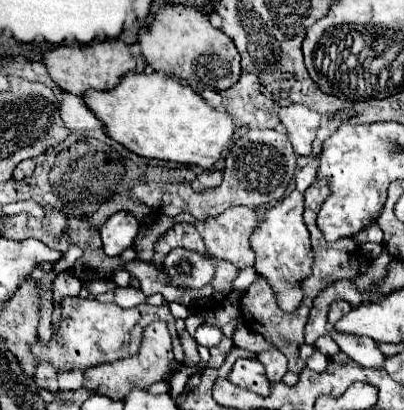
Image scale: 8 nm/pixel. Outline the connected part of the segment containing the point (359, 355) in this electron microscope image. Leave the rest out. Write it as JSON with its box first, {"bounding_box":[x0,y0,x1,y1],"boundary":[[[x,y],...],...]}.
{"bounding_box":[334,334,386,368],"boundary":[[[334,334],[334,342],[346,352],[354,362],[366,368],[384,368],[386,356],[378,350],[378,344],[372,338],[348,338],[348,334]]]}

